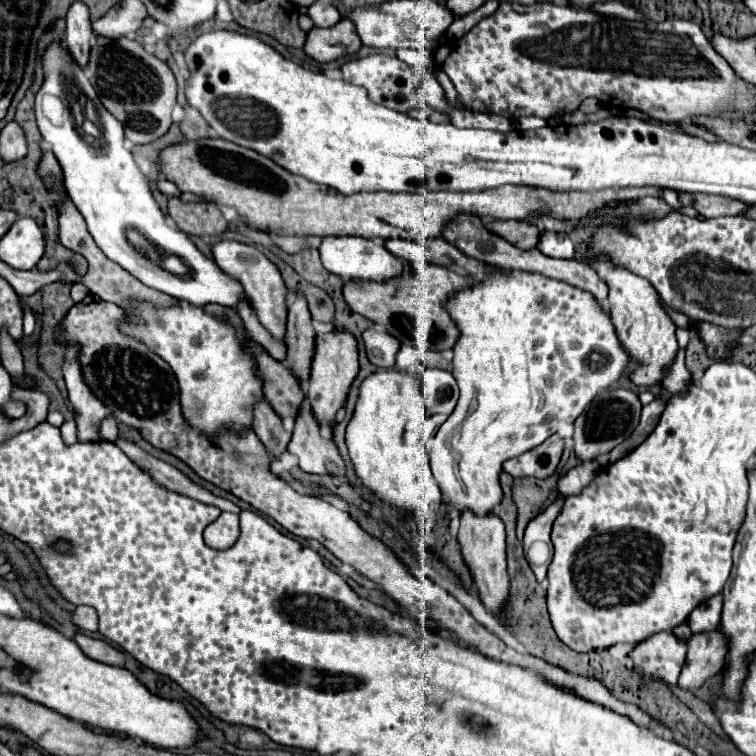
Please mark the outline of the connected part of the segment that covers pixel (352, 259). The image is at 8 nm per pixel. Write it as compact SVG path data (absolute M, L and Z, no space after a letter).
M332 235L332 237L322 237L320 243L320 259L322 265L336 275L342 275L344 281L348 279L372 279L372 281L382 281L388 277L400 275L404 269L404 263L396 259L390 251L384 249L384 245L376 239L364 239L364 237L352 237L352 235Z

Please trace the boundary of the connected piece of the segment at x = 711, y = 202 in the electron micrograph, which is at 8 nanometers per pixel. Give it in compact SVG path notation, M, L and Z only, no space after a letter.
M678 193L678 199L686 207L694 207L702 217L722 217L722 215L742 215L748 207L738 199L728 199L722 195L688 195Z

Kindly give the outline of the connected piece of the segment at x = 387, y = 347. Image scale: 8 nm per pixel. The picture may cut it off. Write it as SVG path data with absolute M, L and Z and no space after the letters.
M374 327L366 329L362 333L362 339L364 339L364 345L366 345L366 353L368 353L368 359L378 365L378 367L384 367L384 369L390 369L394 367L396 363L396 353L400 349L400 343L396 337L388 335L386 331L378 331Z

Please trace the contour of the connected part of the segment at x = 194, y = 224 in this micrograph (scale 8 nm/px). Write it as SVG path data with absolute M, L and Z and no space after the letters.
M168 199L168 215L176 227L188 235L222 237L228 221L214 203L182 203L180 199Z

